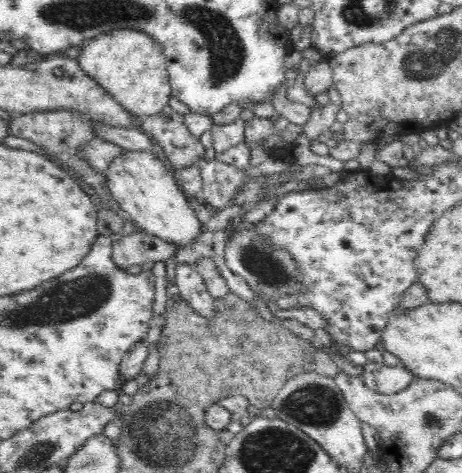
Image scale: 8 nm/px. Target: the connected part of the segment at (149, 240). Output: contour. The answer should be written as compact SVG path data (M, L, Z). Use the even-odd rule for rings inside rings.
M135 231L112 243L111 257L113 263L121 269L131 265L141 265L146 261L165 262L178 250L175 242L163 241L160 237Z

